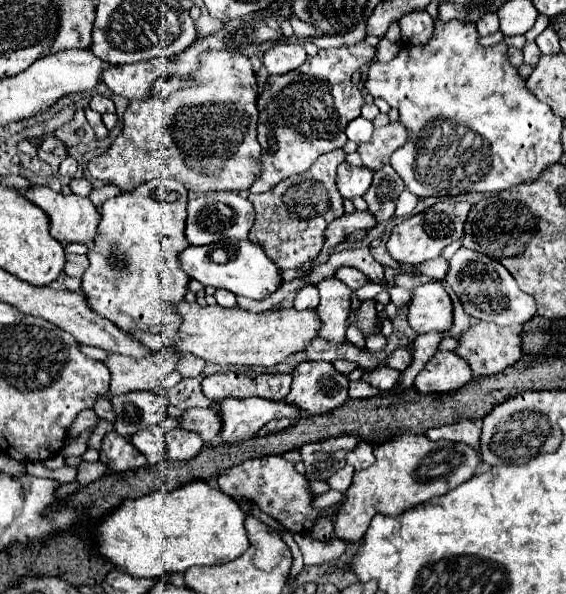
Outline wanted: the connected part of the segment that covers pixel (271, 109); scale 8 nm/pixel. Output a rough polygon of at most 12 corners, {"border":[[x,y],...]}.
{"border":[[367,42],[319,50],[257,100],[251,192],[345,146]]}

